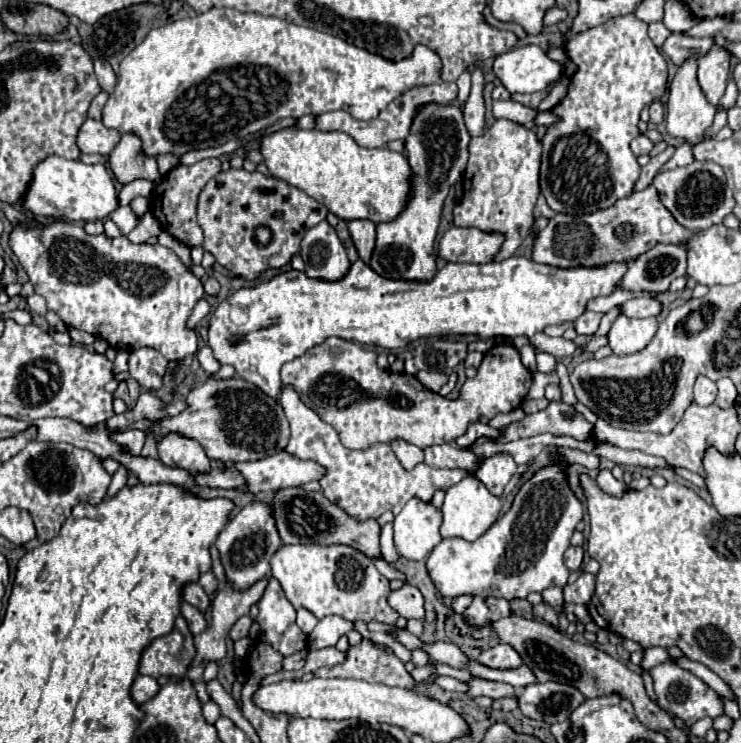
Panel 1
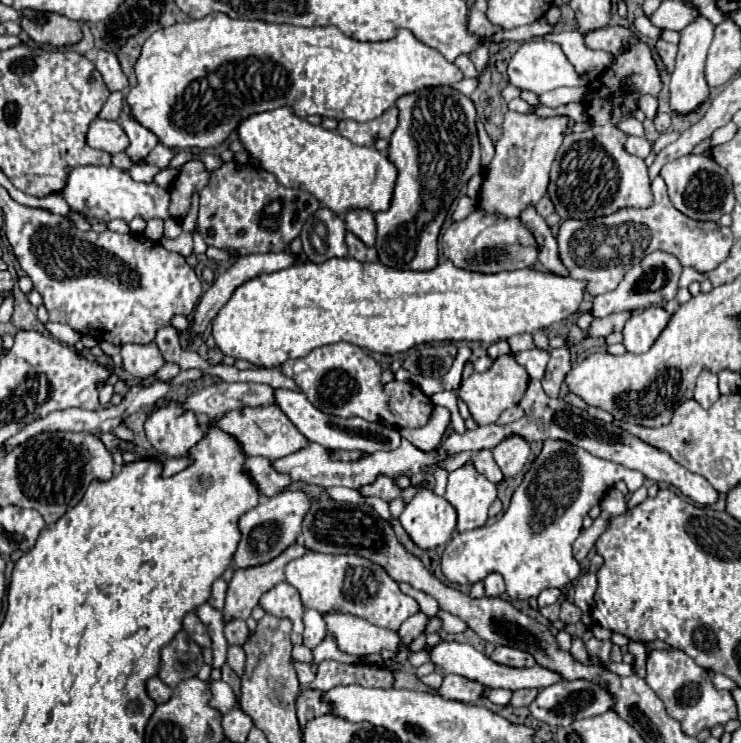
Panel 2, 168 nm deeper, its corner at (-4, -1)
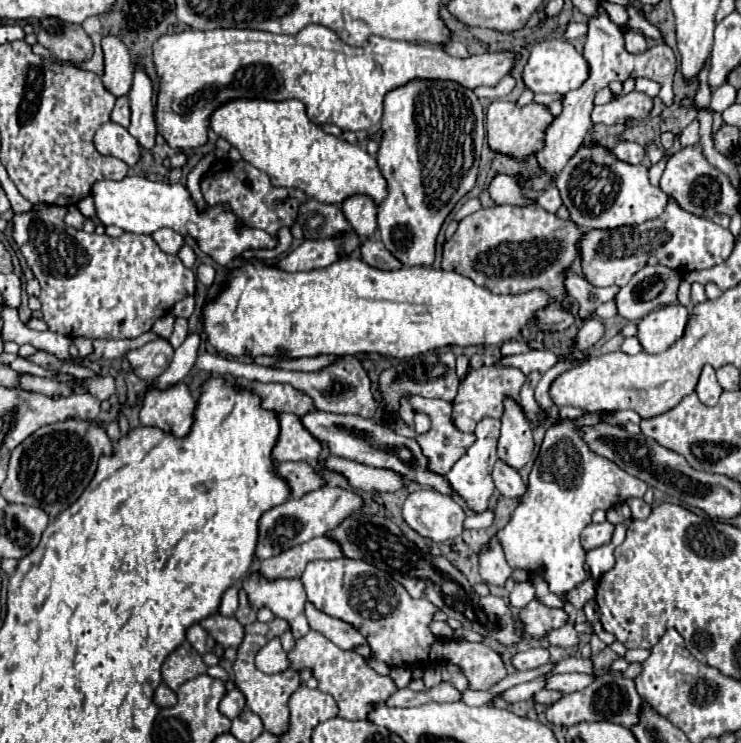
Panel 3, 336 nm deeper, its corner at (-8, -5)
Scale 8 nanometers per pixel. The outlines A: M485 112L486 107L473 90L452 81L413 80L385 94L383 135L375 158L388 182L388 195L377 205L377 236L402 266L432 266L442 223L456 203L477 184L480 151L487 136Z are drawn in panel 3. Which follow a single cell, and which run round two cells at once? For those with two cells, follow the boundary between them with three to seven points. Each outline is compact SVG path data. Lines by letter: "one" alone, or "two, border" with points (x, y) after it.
A: one

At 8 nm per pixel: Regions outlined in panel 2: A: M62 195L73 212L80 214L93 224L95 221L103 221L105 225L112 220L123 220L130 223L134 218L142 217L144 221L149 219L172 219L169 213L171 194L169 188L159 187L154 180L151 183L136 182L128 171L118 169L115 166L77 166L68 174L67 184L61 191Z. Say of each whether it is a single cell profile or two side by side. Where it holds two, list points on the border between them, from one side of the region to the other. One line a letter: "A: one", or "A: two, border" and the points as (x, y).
A: one

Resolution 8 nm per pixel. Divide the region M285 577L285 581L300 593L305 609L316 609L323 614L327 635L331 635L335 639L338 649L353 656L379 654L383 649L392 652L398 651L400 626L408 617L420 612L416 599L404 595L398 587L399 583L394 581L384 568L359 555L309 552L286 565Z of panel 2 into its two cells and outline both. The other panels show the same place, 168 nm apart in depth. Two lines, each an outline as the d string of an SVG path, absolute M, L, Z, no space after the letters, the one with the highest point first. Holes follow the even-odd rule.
M309 552L302 557L293 559L285 567L285 581L295 587L300 593L305 609L316 609L319 613L346 613L367 619L375 627L391 629L398 632L400 626L408 617L420 612L416 599L404 595L400 590L399 583L394 581L385 569L376 563L353 554L327 554Z
M323 613L327 635L335 639L336 646L343 653L353 656L379 654L383 649L398 651L398 632L375 627L367 619L346 613Z

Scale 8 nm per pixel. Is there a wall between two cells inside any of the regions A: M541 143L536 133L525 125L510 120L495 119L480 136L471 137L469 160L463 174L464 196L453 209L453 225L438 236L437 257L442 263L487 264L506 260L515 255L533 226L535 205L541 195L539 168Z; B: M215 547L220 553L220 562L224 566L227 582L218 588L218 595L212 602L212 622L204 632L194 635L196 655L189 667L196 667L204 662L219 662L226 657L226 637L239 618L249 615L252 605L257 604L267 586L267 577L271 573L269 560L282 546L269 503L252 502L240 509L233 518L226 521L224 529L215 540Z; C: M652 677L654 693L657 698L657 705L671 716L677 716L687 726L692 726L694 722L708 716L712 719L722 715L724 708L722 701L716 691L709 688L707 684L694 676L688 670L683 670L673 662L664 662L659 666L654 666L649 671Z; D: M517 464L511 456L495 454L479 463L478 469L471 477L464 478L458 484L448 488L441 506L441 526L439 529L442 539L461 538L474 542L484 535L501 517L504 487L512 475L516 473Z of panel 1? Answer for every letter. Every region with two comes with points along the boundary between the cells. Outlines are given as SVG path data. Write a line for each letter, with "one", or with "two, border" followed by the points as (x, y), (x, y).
A: two, border (452, 225), (477, 227), (482, 231), (500, 233), (504, 239), (493, 255), (493, 260)
B: two, border (266, 579), (261, 579), (241, 591), (234, 590), (228, 582)
C: one
D: two, border (471, 476), (475, 477), (493, 495), (501, 498)

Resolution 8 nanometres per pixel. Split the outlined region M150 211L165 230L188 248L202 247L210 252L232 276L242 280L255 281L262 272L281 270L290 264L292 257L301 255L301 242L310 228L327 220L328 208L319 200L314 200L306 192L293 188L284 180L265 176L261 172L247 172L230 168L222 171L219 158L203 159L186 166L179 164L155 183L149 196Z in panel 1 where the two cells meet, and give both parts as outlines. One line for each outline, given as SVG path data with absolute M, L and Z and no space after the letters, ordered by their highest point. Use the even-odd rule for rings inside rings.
M219 158L203 159L190 166L179 164L155 183L154 191L149 196L149 212L159 221L160 228L168 232L171 237L183 242L190 249L201 247L203 244L203 230L197 221L200 192L221 171L222 162Z
M230 168L227 172L221 171L216 174L216 176L206 184L204 190L200 192L197 207L197 221L198 225L200 225L203 230L203 244L201 247L205 252L210 252L216 261L226 268L232 276L241 278L242 280L255 281L262 272L266 272L267 270L281 270L281 268L284 268L286 264L290 264L293 256L301 255L301 242L305 234L308 233L310 228L313 228L320 224L320 222L327 220L328 213L328 208L326 208L322 202L314 200L312 196L308 196L306 192L301 191L298 188L293 188L293 186L284 182L284 180L280 180L273 176L265 176L261 172L257 171L247 172L243 169Z

